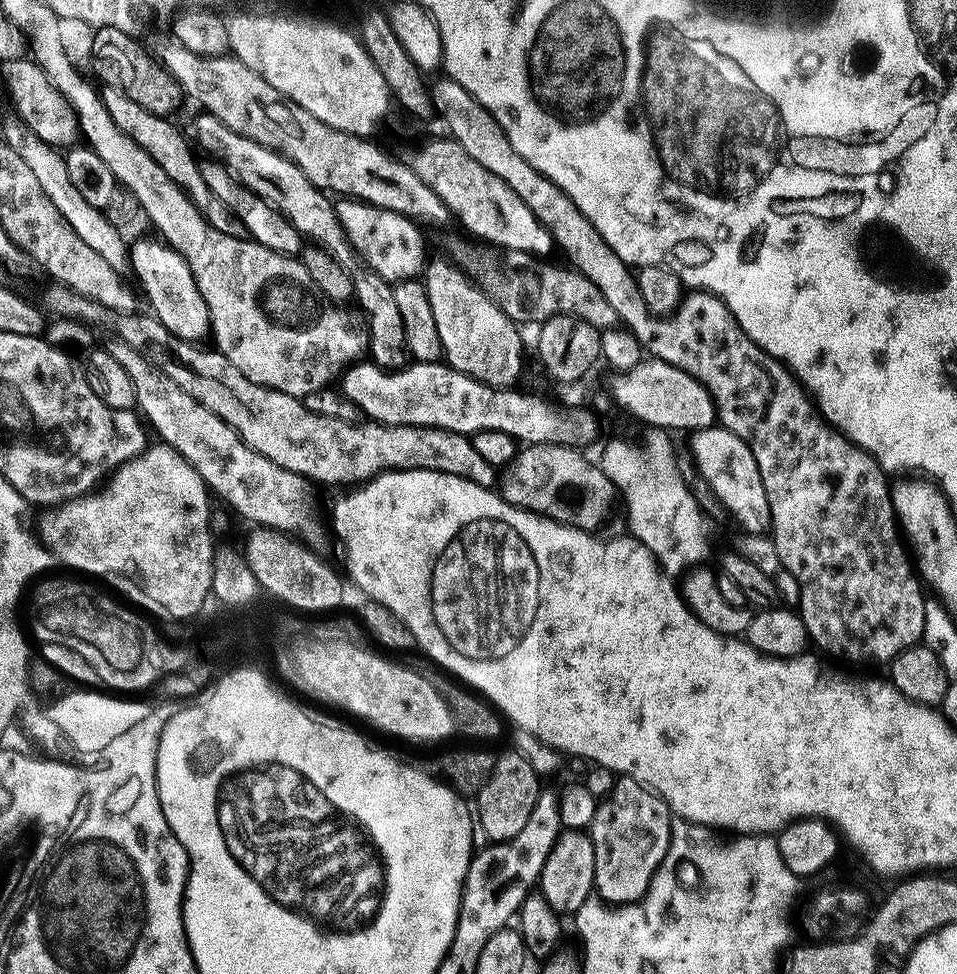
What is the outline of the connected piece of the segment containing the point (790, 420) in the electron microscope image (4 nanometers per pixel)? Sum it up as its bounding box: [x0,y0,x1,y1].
[430,78,925,665]

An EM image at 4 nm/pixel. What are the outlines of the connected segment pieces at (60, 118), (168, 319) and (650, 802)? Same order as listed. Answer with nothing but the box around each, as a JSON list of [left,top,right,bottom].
[[3,58,80,146],[134,242,212,342],[590,776,674,906]]

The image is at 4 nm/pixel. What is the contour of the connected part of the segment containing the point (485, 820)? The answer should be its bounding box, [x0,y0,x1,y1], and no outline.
[475,750,542,842]

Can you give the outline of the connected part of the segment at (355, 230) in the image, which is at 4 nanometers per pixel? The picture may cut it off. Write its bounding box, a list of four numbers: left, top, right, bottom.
[334,198,426,282]

